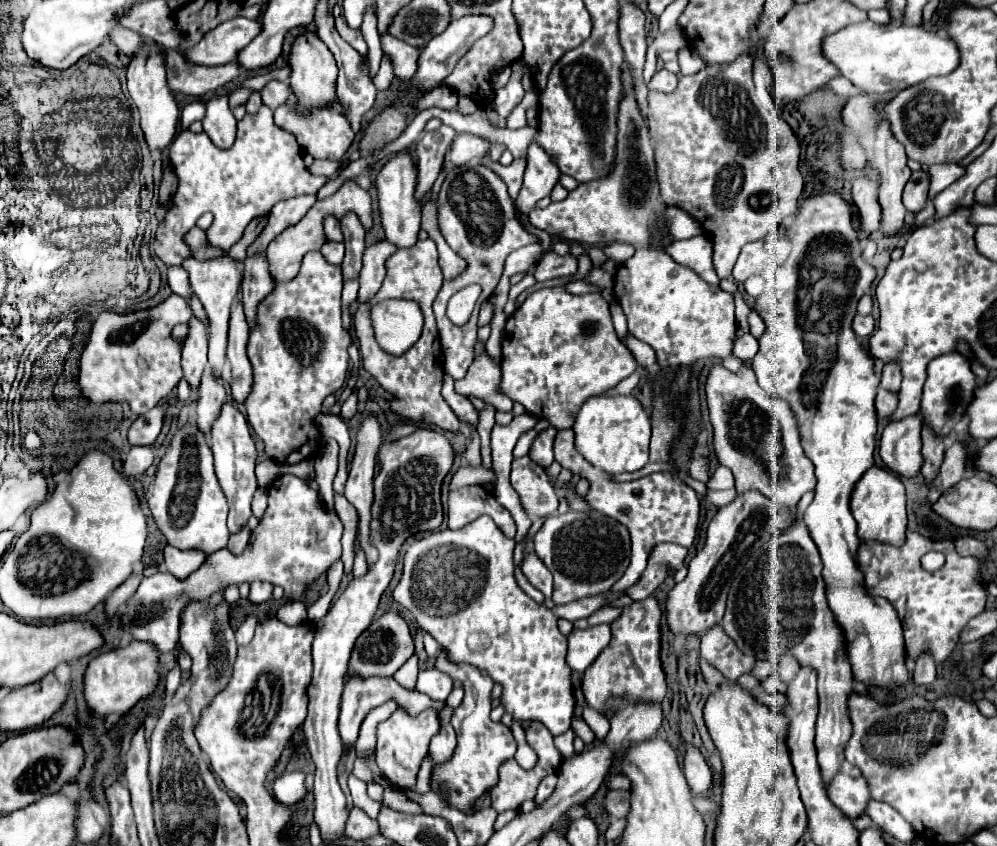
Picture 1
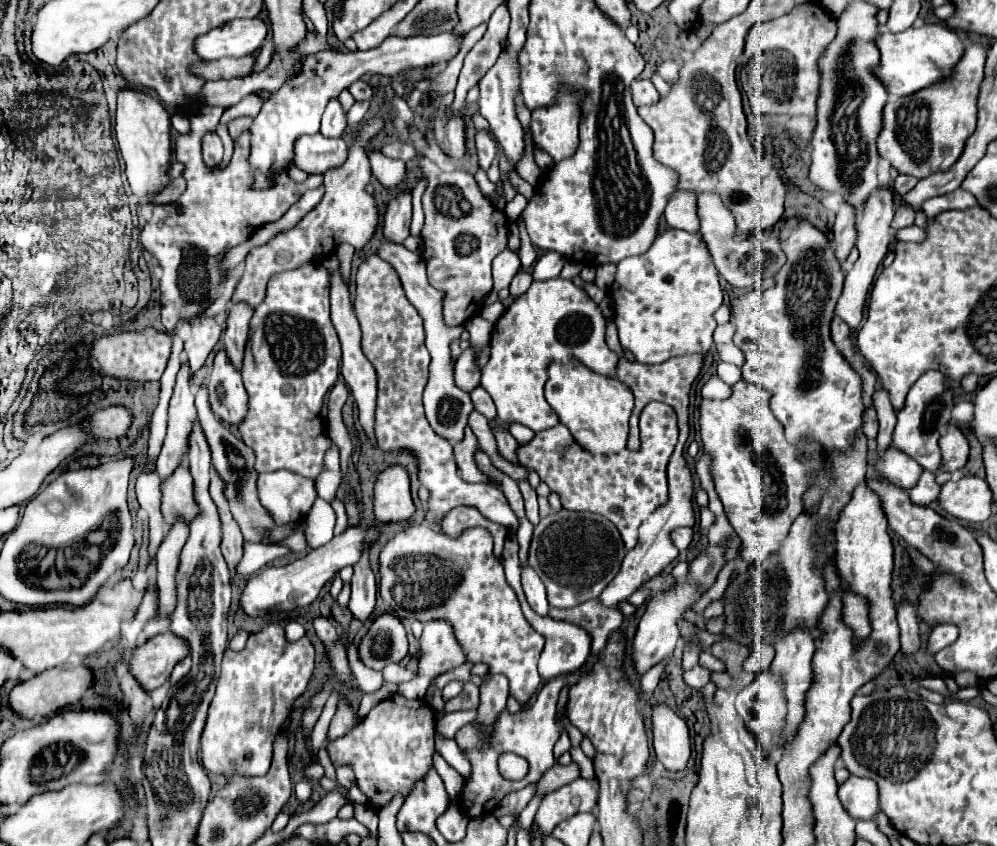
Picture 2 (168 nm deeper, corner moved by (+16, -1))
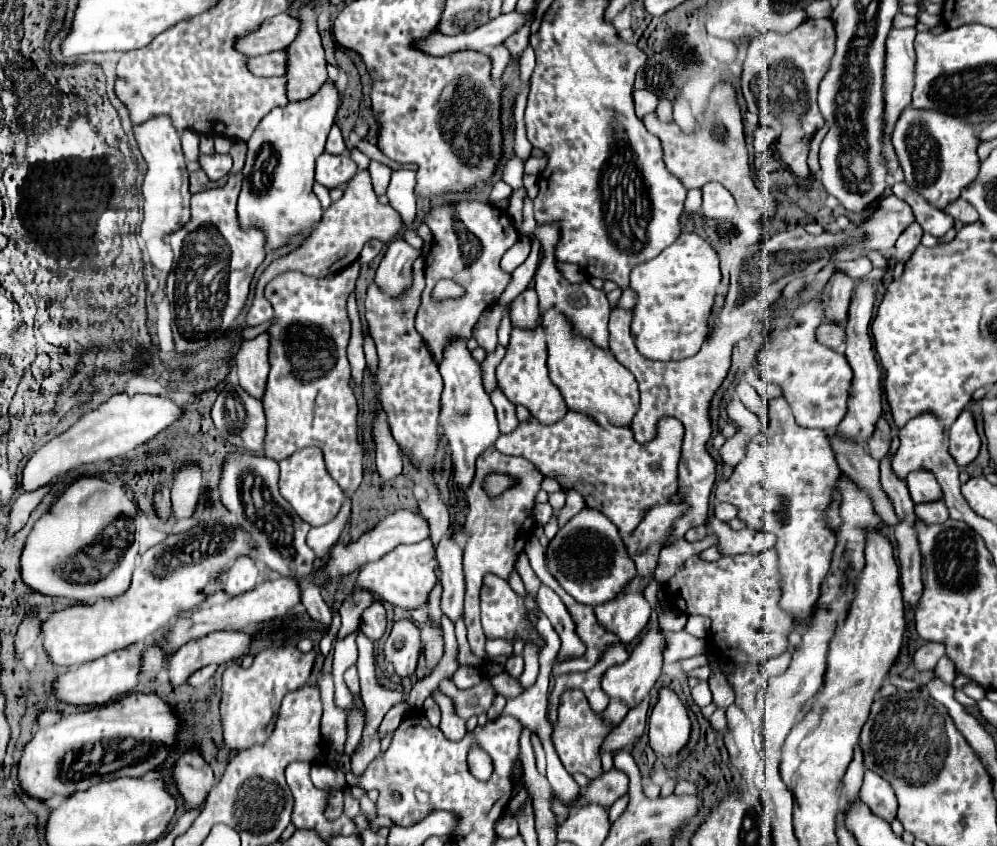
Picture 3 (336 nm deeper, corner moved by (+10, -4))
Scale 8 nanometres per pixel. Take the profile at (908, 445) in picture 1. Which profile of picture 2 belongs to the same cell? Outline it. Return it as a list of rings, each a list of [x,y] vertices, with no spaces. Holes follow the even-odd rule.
[[[890,447],[888,453],[878,455],[878,471],[890,483],[902,489],[912,489],[918,483],[924,469],[916,461],[908,459],[908,455],[898,453],[896,447]]]

